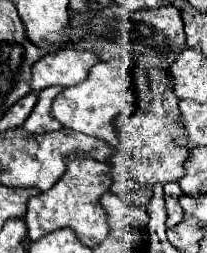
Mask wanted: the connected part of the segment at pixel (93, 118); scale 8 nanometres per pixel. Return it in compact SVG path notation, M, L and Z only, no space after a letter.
M129 58L129 72L121 68L121 60L111 60L111 62L97 62L91 70L89 76L71 88L65 88L53 102L53 116L69 130L75 132L85 132L95 138L105 140L111 146L119 146L119 130L115 128L115 118L125 114L135 112L135 86L133 86L133 76L131 76L131 58Z

